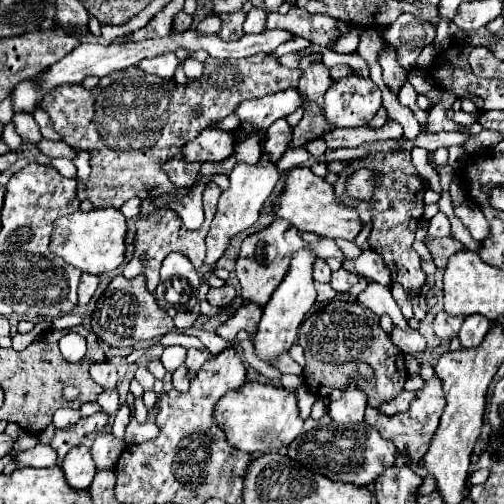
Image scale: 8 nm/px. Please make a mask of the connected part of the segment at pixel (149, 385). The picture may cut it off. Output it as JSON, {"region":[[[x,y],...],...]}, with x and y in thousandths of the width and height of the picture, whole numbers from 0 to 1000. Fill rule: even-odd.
{"region":[[[276,728],[272,740],[268,740],[268,752],[284,764],[284,772],[304,772],[308,748],[304,748],[304,740],[300,740],[292,728]]]}

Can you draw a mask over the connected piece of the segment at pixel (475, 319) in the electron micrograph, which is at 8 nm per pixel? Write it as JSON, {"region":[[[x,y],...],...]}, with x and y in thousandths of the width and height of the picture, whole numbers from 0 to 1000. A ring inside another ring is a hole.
{"region":[[[931,625],[931,629],[923,629],[923,641],[915,649],[911,677],[919,688],[946,688],[970,653],[974,653],[974,637],[966,629]]]}

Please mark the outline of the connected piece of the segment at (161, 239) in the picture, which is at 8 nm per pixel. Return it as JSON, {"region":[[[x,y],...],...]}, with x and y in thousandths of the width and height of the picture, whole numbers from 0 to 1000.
{"region":[[[415,363],[407,371],[407,383],[403,383],[403,415],[407,415],[407,438],[395,454],[387,458],[371,458],[359,442],[359,435],[335,419],[335,415],[312,415],[304,419],[300,427],[284,427],[276,438],[272,438],[272,482],[268,482],[268,510],[264,518],[256,518],[256,526],[248,526],[244,534],[244,546],[252,554],[264,554],[272,546],[296,546],[296,577],[304,581],[312,562],[315,562],[315,534],[319,534],[319,522],[323,514],[343,502],[343,498],[359,498],[367,510],[379,514],[379,522],[395,534],[403,526],[403,514],[407,514],[407,470],[411,470],[411,458],[415,458],[415,446],[423,438],[423,427],[427,427],[427,415],[431,415],[431,395],[438,387],[438,375],[427,367],[427,363]]]}

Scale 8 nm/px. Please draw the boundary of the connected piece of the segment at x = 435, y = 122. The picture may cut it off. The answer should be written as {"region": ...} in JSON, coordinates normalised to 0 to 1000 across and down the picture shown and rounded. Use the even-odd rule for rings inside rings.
{"region":[[[879,185],[875,200],[867,204],[867,212],[855,216],[851,228],[847,228],[843,252],[851,252],[851,260],[867,264],[867,260],[907,260],[907,256],[915,256],[915,248],[907,248],[907,244],[899,244],[895,236],[887,236],[887,220],[891,220],[891,212],[899,208],[899,200],[903,200],[899,188]]]}

